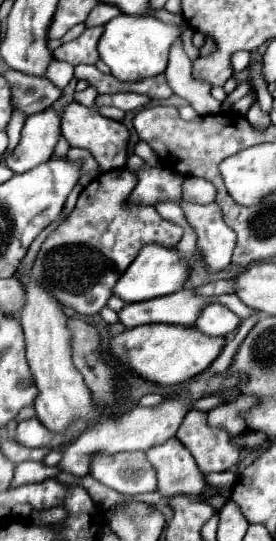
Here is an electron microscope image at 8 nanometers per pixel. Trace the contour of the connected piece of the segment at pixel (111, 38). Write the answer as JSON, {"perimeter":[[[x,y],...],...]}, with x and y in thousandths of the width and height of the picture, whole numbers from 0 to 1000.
{"perimeter":[[[424,30],[373,48],[373,67],[359,74],[359,104],[402,126],[402,137],[438,152],[496,152],[518,144],[569,140],[605,126],[612,85],[649,70],[627,44],[598,44],[554,30],[489,33],[489,30]]]}

